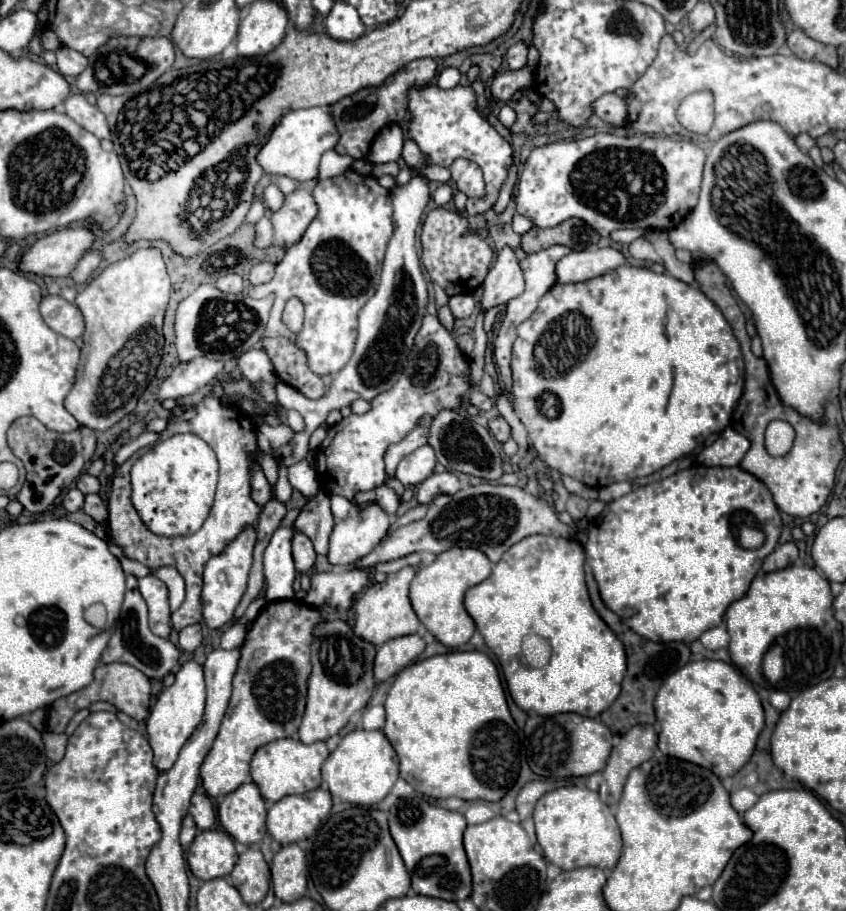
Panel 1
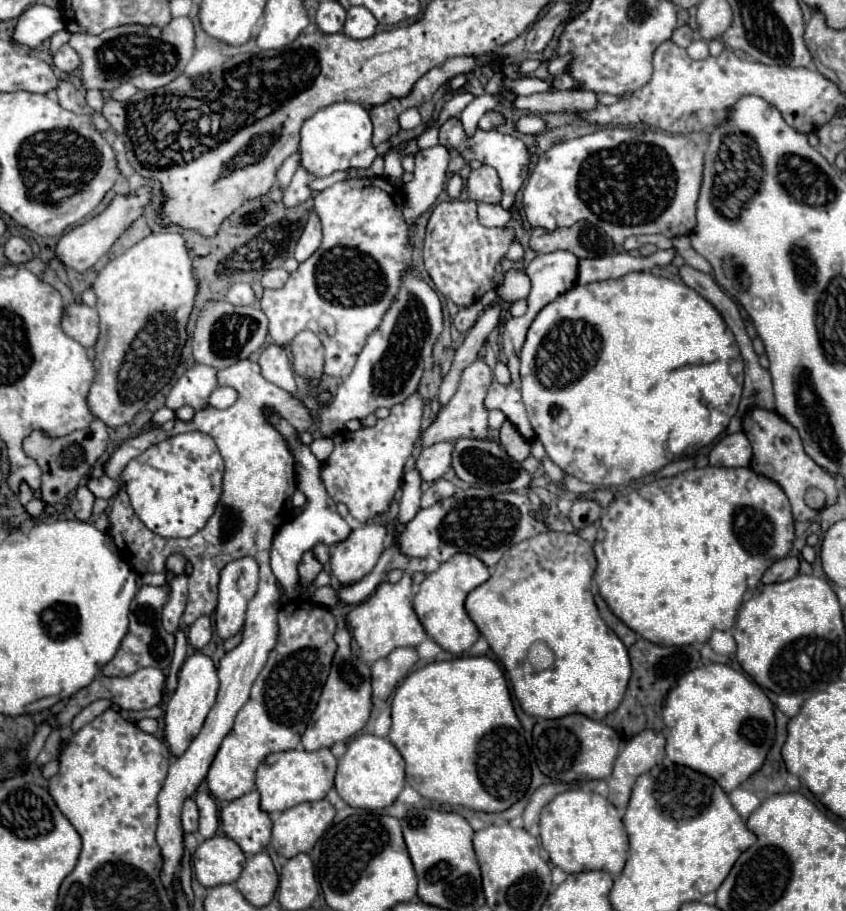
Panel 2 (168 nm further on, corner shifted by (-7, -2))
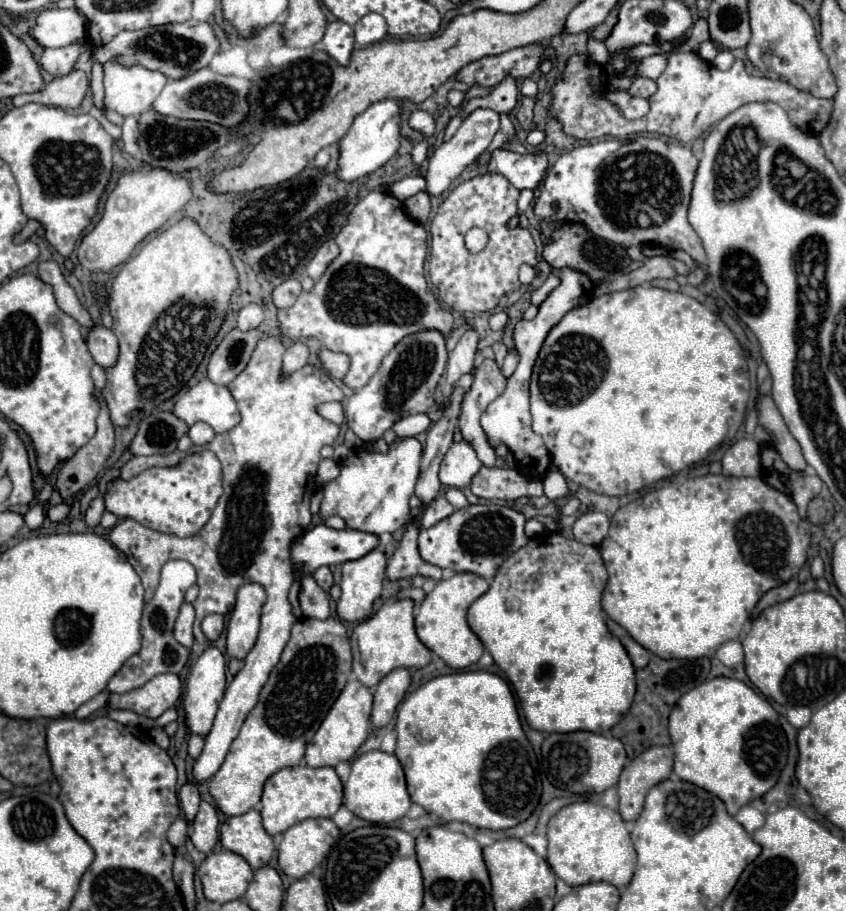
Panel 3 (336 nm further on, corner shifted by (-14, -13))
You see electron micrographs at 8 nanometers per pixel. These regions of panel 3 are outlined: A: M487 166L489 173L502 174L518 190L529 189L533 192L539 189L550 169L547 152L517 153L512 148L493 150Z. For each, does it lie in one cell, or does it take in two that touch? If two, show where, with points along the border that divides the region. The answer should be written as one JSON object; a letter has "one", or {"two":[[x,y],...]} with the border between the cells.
{"A":"one"}

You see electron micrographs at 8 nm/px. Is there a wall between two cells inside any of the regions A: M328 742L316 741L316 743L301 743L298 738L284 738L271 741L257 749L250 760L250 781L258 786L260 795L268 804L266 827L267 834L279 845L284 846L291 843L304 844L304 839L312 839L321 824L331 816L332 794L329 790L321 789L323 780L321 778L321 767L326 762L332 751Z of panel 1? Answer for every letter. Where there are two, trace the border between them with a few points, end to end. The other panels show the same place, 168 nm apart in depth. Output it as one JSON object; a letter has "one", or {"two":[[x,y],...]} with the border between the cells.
{"A":{"two":[[320,788],[309,790],[303,794],[287,794],[269,803]]}}

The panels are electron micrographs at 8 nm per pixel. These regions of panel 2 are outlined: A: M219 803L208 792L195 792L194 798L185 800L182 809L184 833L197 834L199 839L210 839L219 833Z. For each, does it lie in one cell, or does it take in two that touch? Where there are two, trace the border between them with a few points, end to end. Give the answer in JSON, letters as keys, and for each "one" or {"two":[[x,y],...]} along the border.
{"A":{"two":[[194,798],[193,800],[198,810],[197,833]]}}

